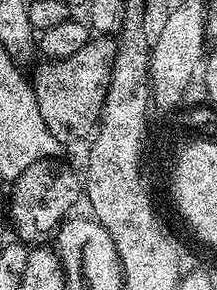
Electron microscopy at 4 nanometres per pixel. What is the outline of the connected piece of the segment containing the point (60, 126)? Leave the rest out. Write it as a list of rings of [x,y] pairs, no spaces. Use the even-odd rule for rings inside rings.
[[[93,37],[87,42],[85,49],[77,49],[73,57],[40,62],[40,67],[35,71],[35,79],[33,75],[37,109],[41,109],[41,118],[45,120],[45,125],[49,125],[49,133],[53,133],[53,137],[57,137],[59,143],[70,145],[78,139],[83,141],[94,132],[105,101],[105,93],[111,84],[111,70],[116,50],[117,43],[114,38]]]

